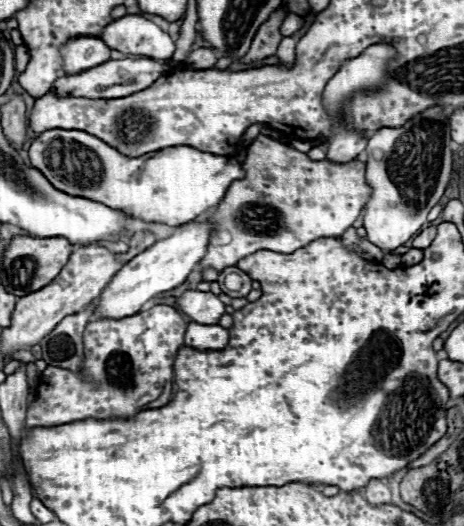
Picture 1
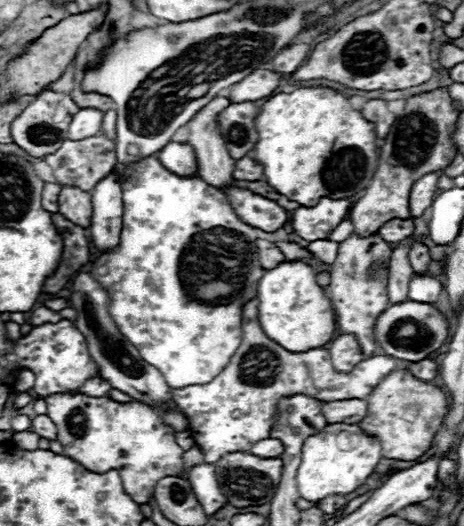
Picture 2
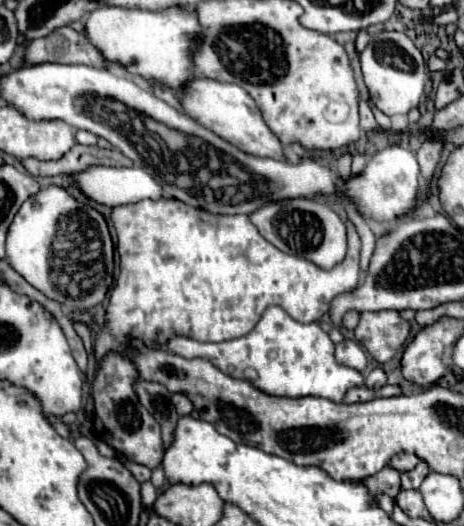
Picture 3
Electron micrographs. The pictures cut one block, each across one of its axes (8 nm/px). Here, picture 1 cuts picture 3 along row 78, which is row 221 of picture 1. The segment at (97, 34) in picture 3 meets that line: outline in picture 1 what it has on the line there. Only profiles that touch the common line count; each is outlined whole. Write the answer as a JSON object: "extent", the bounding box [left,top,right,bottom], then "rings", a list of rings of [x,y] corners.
{"extent":[28,130,244,226],"rings":[[[46,130],[32,142],[28,154],[32,166],[38,168],[54,188],[102,202],[132,218],[168,226],[192,222],[204,210],[218,206],[228,186],[244,178],[242,164],[230,156],[206,154],[190,146],[172,146],[170,150],[144,154],[142,158],[126,158],[100,138],[82,130]]]}

